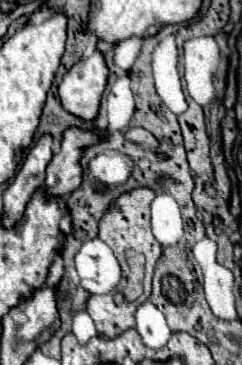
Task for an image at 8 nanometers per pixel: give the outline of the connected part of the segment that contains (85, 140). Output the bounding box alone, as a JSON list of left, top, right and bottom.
[44,128,100,198]

